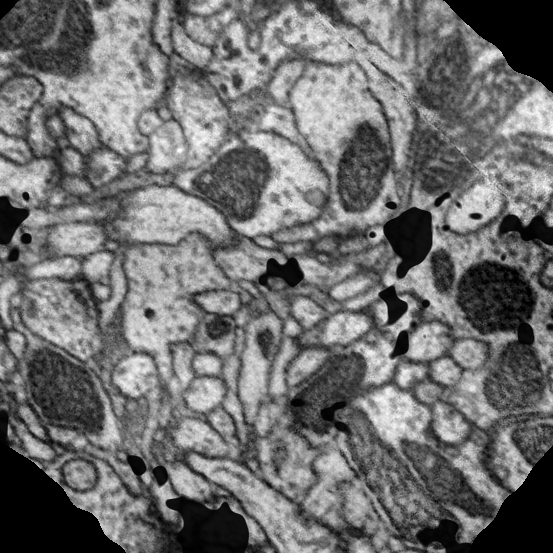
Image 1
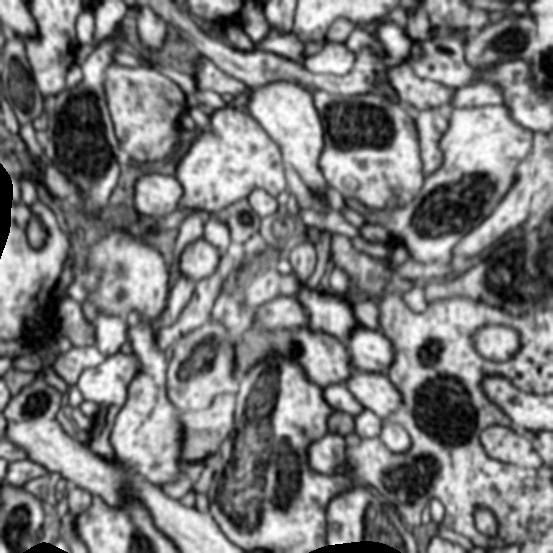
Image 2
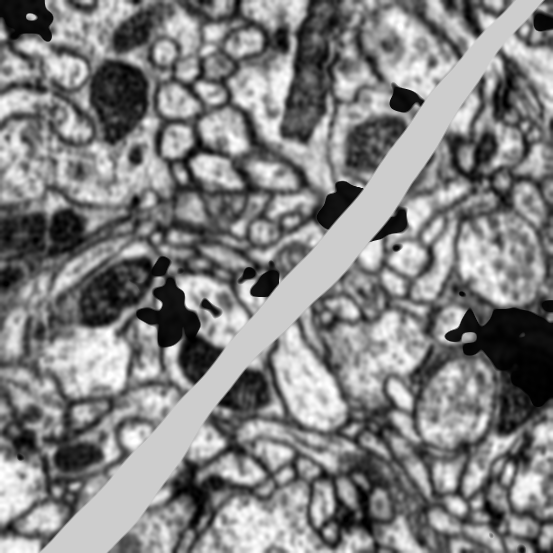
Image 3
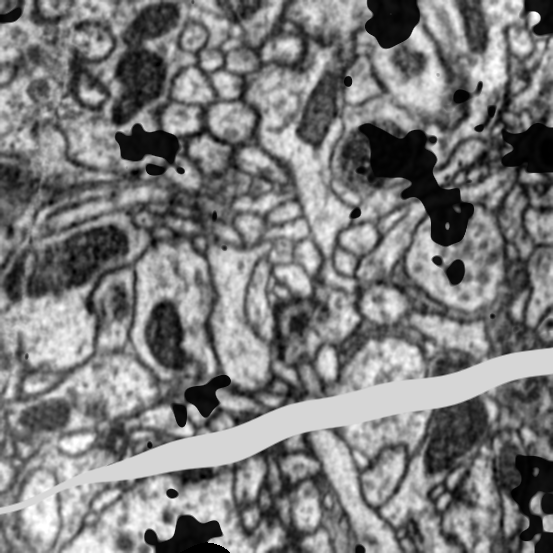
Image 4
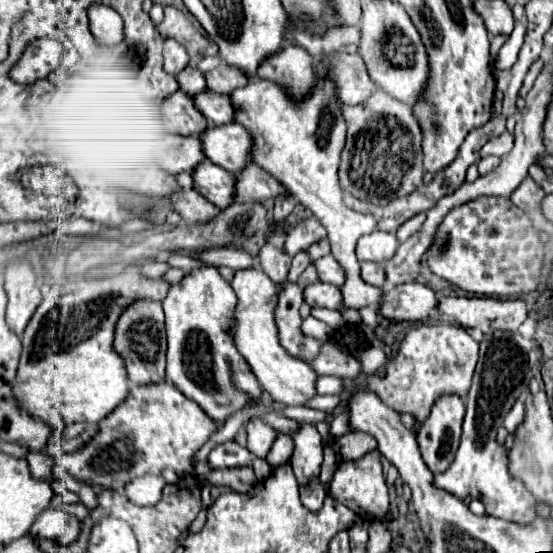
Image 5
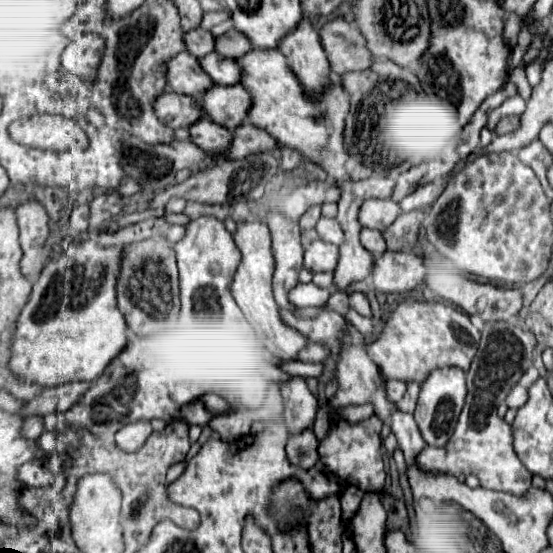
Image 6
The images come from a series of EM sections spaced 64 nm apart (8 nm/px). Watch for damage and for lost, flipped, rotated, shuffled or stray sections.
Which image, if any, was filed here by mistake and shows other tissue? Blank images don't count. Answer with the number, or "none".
none

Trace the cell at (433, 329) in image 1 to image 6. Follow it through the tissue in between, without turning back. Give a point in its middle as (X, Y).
(185, 75)

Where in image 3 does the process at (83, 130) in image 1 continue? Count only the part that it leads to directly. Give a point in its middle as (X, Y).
(324, 506)

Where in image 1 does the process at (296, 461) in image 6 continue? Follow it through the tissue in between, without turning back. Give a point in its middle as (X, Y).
(54, 126)

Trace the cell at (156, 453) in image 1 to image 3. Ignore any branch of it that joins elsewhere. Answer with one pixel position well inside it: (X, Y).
(502, 182)

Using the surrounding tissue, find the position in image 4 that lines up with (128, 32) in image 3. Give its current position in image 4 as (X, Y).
(164, 15)

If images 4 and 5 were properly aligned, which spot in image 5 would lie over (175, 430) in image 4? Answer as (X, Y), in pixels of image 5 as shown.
(245, 469)

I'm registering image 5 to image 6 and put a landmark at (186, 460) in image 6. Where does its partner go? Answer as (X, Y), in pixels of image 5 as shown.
(202, 514)

